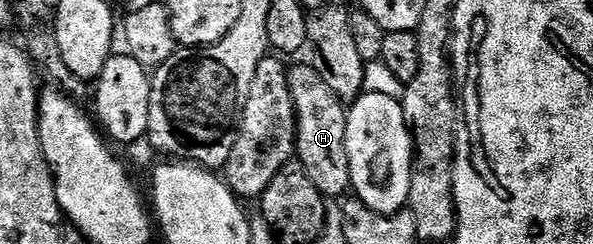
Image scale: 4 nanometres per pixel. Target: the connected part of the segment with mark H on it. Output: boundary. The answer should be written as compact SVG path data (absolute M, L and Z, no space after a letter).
M311 64L291 66L288 69L288 86L296 108L296 157L301 161L302 171L325 198L343 198L343 193L349 192L352 183L346 159L348 115L345 102L332 94L320 72Z

